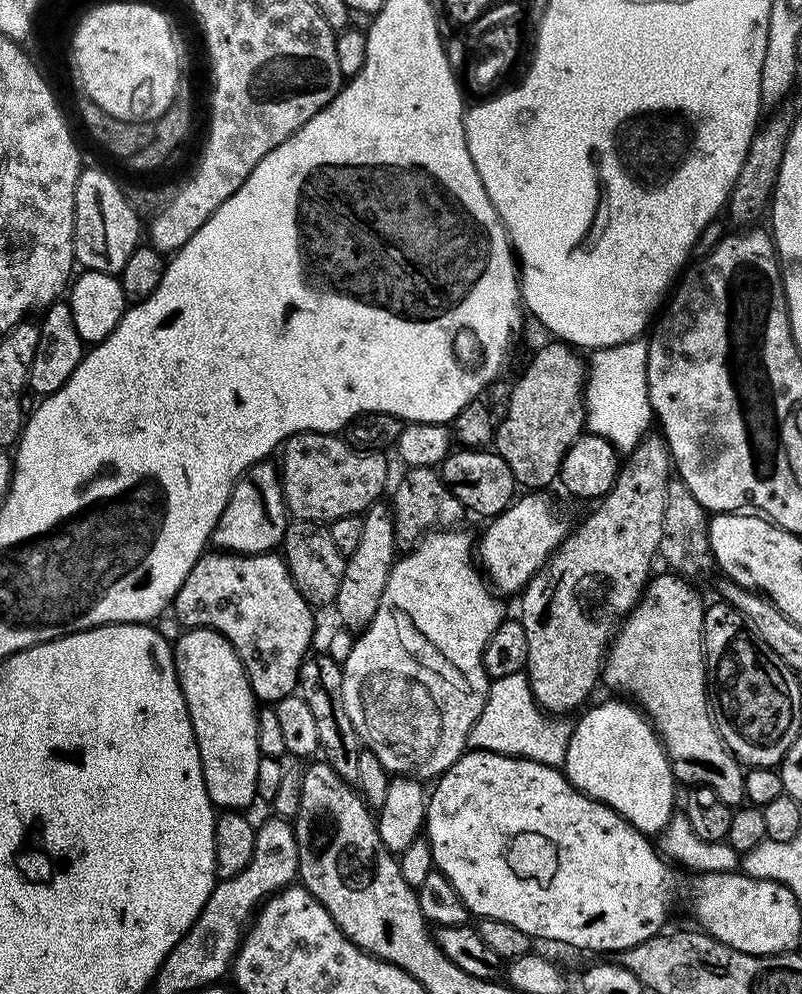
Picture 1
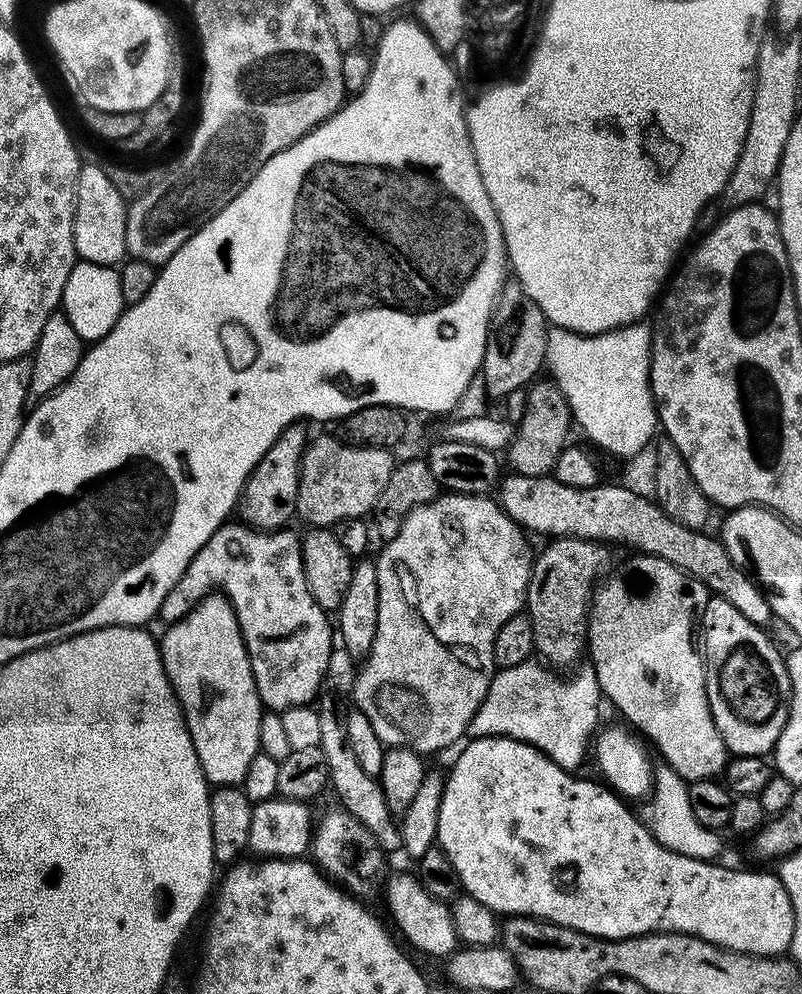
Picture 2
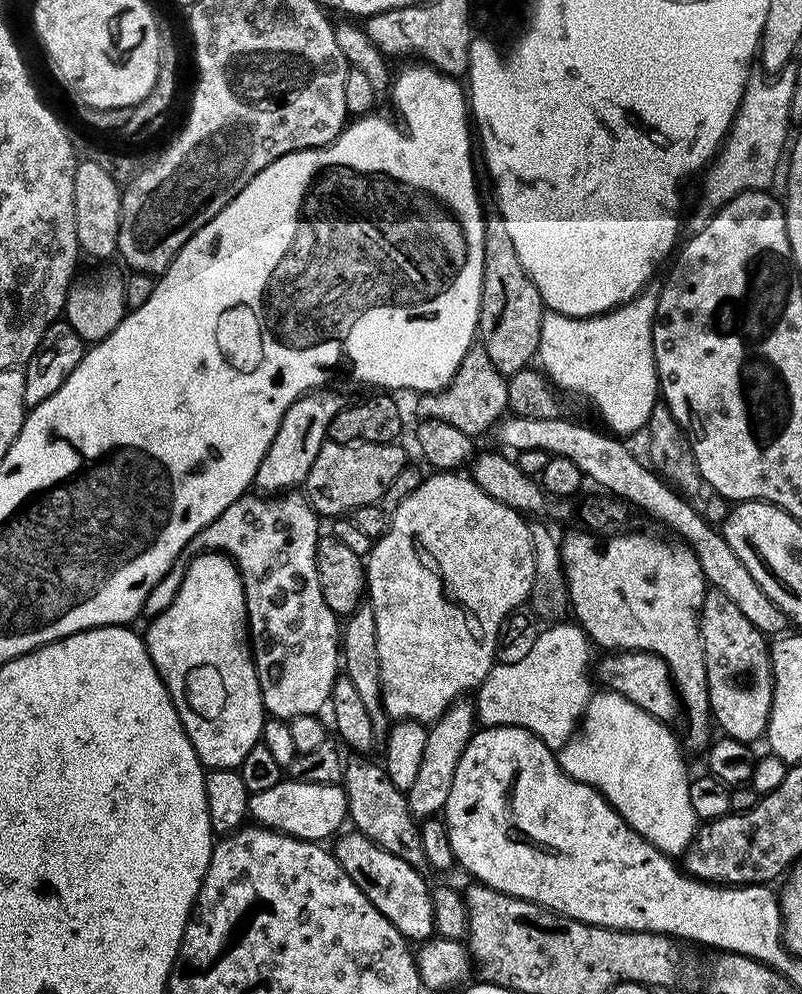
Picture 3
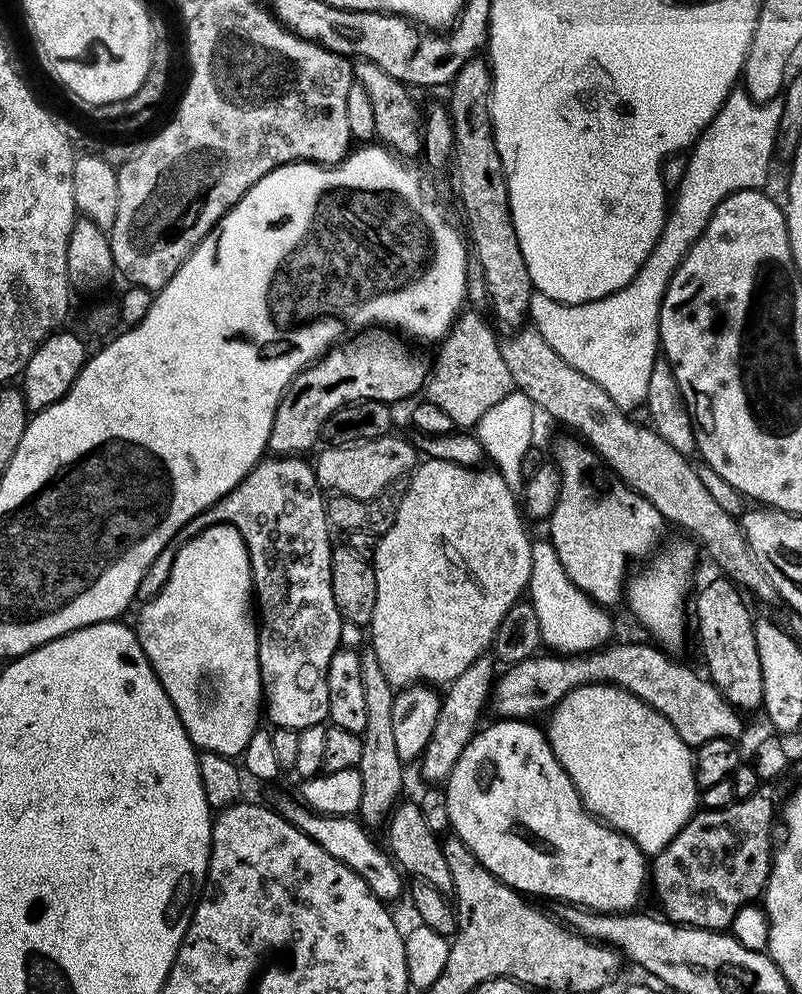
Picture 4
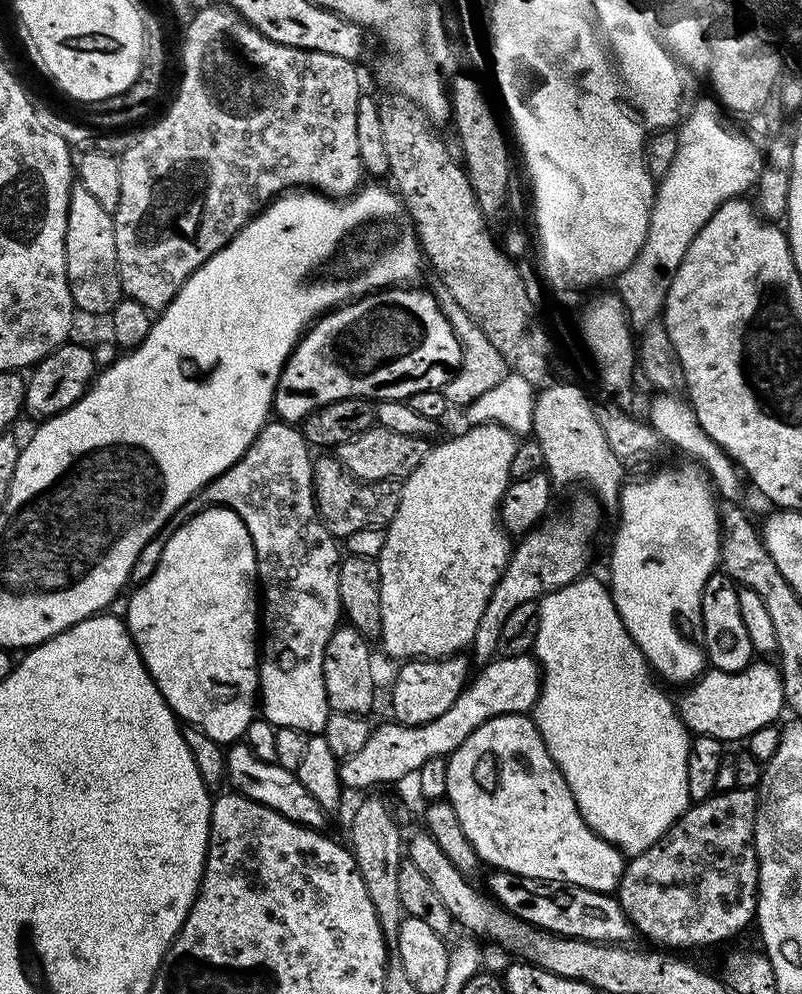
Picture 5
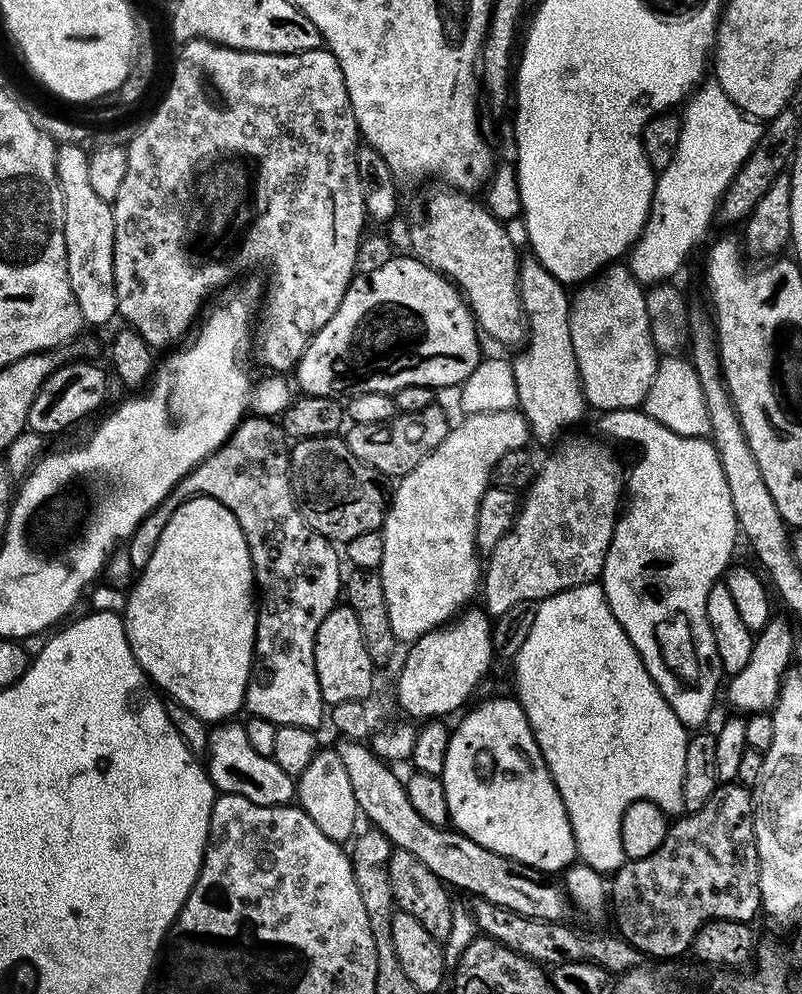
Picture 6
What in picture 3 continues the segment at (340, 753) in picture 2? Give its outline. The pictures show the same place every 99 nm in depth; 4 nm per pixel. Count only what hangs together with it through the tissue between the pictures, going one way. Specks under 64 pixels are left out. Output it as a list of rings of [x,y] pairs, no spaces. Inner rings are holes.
[[[368,758],[349,759],[342,787],[348,799],[348,820],[355,831],[382,846],[382,850],[398,854],[402,862],[410,862],[410,866],[421,870],[428,868],[422,850],[420,824],[410,810],[405,789],[394,786],[394,782],[390,782],[390,774],[386,774],[379,763],[371,764]]]

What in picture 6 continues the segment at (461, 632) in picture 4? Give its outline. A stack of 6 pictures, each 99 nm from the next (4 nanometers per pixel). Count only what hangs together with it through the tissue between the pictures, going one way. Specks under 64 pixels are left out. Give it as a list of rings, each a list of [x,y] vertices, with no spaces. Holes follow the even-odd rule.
[[[519,410],[474,413],[461,420],[461,424],[449,430],[444,441],[425,460],[402,477],[396,493],[390,496],[382,529],[386,551],[378,571],[382,590],[386,590],[390,630],[394,630],[400,642],[411,642],[436,628],[443,628],[449,620],[460,615],[475,592],[477,595],[482,584],[482,560],[476,550],[478,502],[482,502],[482,494],[492,484],[492,471],[498,466],[498,458],[510,454],[510,450],[525,447],[530,440],[528,420]]]

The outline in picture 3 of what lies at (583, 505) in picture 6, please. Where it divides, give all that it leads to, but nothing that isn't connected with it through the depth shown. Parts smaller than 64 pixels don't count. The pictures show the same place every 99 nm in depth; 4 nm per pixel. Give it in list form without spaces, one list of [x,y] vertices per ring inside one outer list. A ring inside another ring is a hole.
[[[468,698],[455,700],[444,715],[428,728],[426,750],[422,754],[421,764],[418,765],[418,778],[414,778],[414,786],[406,789],[408,805],[413,816],[436,818],[443,813],[450,798],[450,786],[454,786],[454,770],[458,770],[458,762],[477,728],[476,706]]]

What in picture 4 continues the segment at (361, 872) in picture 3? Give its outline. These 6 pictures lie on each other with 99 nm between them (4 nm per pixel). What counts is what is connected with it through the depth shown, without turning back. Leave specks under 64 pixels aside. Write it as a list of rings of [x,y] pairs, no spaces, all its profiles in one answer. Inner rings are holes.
[[[295,803],[282,808],[284,819],[290,821],[299,832],[305,832],[314,842],[318,842],[318,846],[322,846],[322,850],[326,850],[326,854],[330,854],[330,858],[338,858],[338,862],[342,862],[347,868],[354,870],[354,874],[358,874],[358,878],[362,878],[362,882],[366,882],[366,886],[370,886],[370,890],[379,900],[391,902],[391,900],[399,898],[401,869],[397,867],[391,855],[381,845],[380,849],[368,837],[369,829],[359,819],[352,816],[322,816],[303,803]]]

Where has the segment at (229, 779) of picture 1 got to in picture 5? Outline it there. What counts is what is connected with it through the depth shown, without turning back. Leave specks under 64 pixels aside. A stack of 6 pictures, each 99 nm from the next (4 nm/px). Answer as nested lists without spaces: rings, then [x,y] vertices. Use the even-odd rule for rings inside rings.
[[[208,506],[208,509],[194,515],[182,526],[178,527],[169,537],[164,540],[164,549],[158,558],[158,566],[146,582],[135,585],[131,589],[132,597],[128,600],[128,616],[126,623],[128,633],[132,635],[134,646],[150,674],[150,678],[158,686],[162,698],[172,708],[176,715],[185,725],[202,730],[214,742],[222,746],[231,746],[243,741],[246,734],[246,726],[258,712],[258,577],[256,574],[256,551],[253,546],[253,539],[246,529],[246,524],[238,518],[236,511],[219,506]]]

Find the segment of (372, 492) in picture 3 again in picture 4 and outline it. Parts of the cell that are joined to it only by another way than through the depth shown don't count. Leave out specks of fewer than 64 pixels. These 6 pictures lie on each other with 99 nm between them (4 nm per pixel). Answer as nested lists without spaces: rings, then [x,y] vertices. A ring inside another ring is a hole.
[[[389,434],[374,442],[351,444],[341,448],[321,447],[315,453],[316,460],[314,459],[316,480],[321,489],[328,494],[336,493],[367,501],[375,500],[381,494],[387,493],[384,491],[395,480],[403,481],[418,463],[417,445],[396,435]]]

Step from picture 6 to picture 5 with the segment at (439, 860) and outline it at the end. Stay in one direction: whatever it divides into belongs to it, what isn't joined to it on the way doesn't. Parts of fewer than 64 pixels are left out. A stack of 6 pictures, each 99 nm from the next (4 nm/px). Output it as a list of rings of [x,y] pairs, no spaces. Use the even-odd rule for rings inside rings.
[[[499,870],[491,873],[487,891],[497,904],[520,920],[552,933],[599,944],[628,944],[634,929],[615,895],[579,888],[577,884],[559,884],[553,880],[526,878]]]

